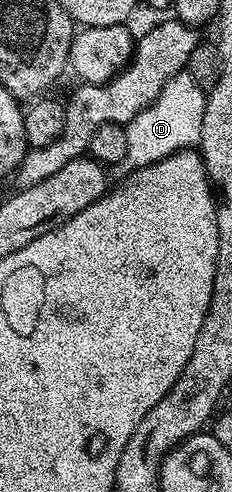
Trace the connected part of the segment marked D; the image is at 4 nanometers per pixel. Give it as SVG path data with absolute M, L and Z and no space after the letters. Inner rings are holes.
M180 71L166 85L159 96L125 125L126 160L121 165L123 173L157 163L180 150L197 147L201 138L202 116L205 115L207 93L195 84L187 71Z

